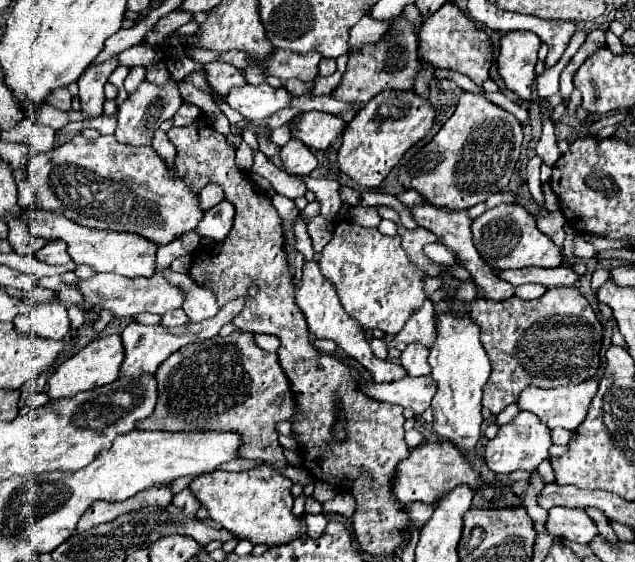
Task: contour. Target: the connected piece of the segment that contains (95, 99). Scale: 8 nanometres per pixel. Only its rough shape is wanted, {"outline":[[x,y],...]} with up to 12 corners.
{"outline":[[117,57],[77,81],[83,121],[103,115],[103,85]]}

